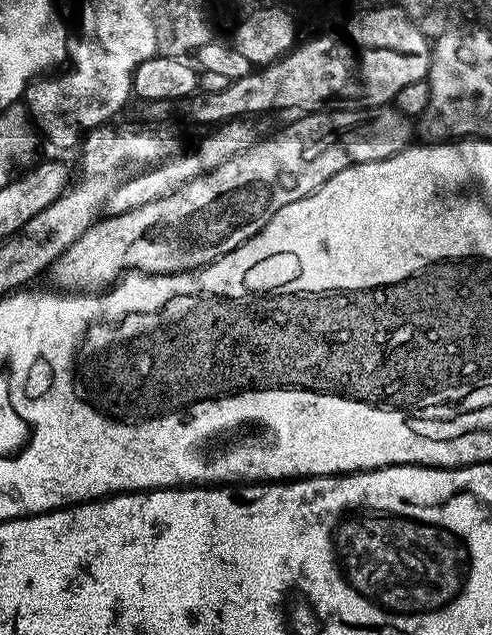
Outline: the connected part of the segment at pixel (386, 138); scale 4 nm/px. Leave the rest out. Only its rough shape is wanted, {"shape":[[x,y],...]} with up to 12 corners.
{"shape":[[394,104],[306,112],[50,267],[96,294],[240,248],[349,166],[411,145]]}

